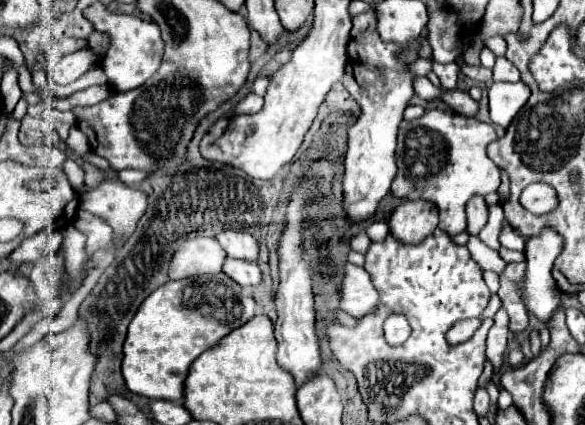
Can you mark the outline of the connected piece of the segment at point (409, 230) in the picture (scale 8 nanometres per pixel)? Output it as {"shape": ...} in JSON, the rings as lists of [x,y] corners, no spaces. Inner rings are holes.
{"shape":[[[403,201],[389,217],[389,235],[405,245],[419,245],[437,229],[437,207],[427,201]]]}

